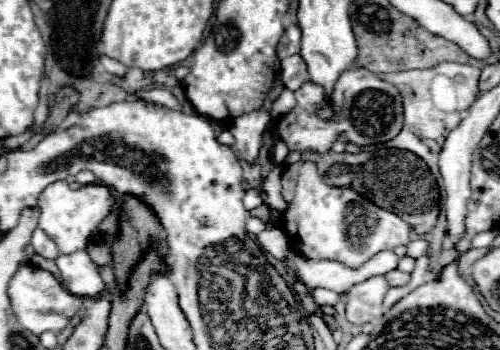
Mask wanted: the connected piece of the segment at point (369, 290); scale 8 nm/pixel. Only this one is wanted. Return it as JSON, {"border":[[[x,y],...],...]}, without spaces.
{"border":[[[374,276],[352,286],[346,296],[346,318],[352,324],[366,324],[374,316],[380,316],[388,288],[384,276]]]}

